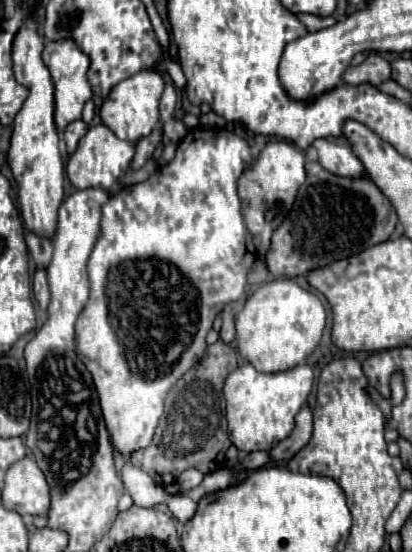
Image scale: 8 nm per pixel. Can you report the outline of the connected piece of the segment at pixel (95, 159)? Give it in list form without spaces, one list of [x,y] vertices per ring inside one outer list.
[[[101,123],[101,125],[89,127],[87,135],[77,145],[77,151],[69,157],[65,171],[67,171],[67,177],[75,189],[95,187],[95,189],[109,191],[117,183],[117,179],[127,171],[133,155],[135,155],[135,145],[119,139],[109,127],[105,127]]]

